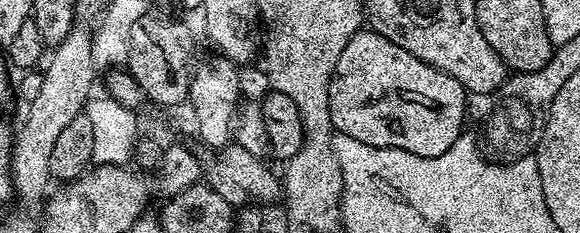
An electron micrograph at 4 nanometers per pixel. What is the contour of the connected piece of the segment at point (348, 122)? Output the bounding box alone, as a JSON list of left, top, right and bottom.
[328,30,466,158]

